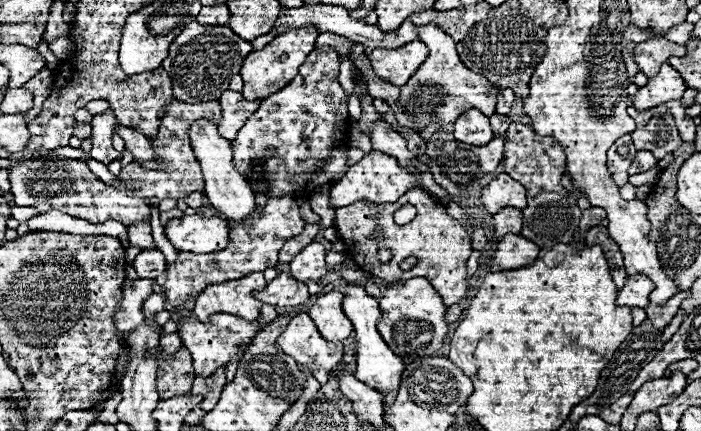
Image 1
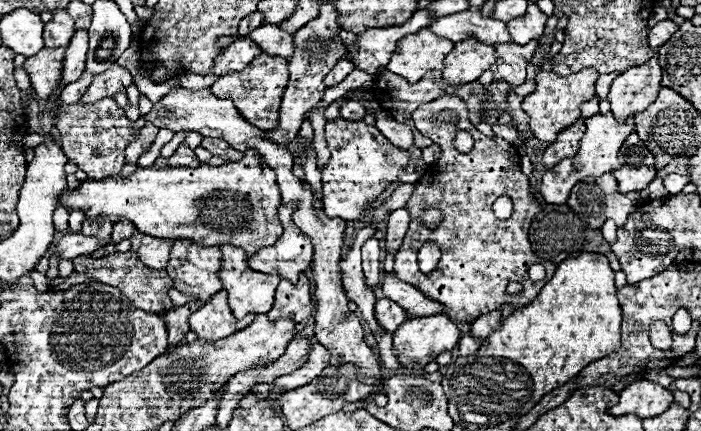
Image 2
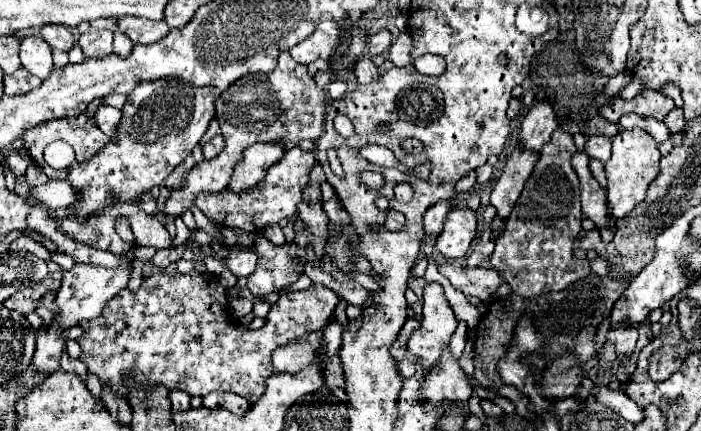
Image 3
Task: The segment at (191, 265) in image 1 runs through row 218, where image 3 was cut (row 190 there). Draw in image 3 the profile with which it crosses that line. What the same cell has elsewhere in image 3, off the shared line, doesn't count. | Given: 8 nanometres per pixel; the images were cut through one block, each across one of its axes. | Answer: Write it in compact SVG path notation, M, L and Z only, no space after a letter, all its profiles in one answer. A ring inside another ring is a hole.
M296 146L286 152L282 162L268 168L266 178L256 186L240 194L228 192L228 190L220 194L200 194L196 198L196 206L204 216L208 216L220 226L238 228L242 232L252 232L252 234L260 232L262 228L270 224L278 224L282 218L292 218L296 214L296 206L302 200L302 190L310 182L310 170L314 164L316 164L314 154Z

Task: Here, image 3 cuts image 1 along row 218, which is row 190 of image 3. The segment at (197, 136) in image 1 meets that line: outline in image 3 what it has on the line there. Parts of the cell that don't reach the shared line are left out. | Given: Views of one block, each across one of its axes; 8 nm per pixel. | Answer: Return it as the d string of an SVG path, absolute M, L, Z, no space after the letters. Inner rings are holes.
M258 142L248 146L244 158L234 168L228 190L244 192L244 188L252 188L252 184L264 180L266 170L272 164L280 162L284 158L284 152L286 152L284 144L274 144L274 142Z

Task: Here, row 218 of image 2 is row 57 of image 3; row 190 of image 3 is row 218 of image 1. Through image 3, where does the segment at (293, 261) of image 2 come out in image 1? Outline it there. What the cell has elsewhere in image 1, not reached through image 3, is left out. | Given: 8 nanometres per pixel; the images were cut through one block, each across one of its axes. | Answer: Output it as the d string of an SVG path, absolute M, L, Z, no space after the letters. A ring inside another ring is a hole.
M184 214L180 218L172 218L166 224L164 236L178 252L206 254L224 250L224 244L228 244L228 226L222 218Z

